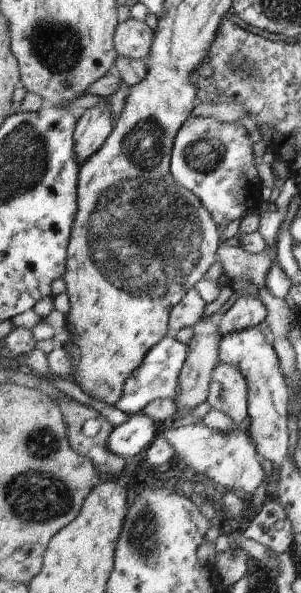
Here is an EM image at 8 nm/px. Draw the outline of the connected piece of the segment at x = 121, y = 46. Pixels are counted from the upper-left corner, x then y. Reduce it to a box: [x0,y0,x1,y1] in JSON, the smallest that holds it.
[115,18,153,60]

